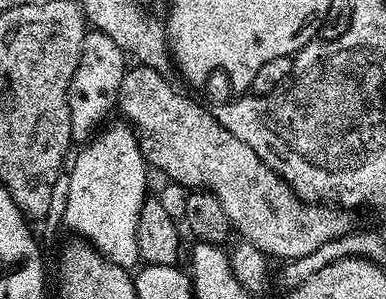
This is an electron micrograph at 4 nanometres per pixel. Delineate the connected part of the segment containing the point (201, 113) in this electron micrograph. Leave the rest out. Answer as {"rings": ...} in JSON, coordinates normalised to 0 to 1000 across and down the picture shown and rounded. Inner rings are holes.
{"rings":[[[347,217],[329,234],[316,261],[306,301],[303,368],[329,415],[347,428],[358,455],[358,492],[381,548],[409,572],[422,572],[438,609],[461,612],[484,632],[521,632],[544,639],[565,662],[570,686],[580,686],[580,712],[591,712],[591,739],[609,776],[617,773],[635,809],[663,833],[674,833],[702,870],[744,873],[790,860],[811,846],[829,819],[863,799],[881,796],[909,769],[907,732],[894,702],[868,699],[855,686],[821,679],[785,679],[762,649],[702,559],[684,552],[622,458],[591,445],[580,418],[570,418],[562,381],[531,371],[513,344],[500,344],[482,318],[469,318],[446,281],[430,268],[433,254],[391,224]]]}

